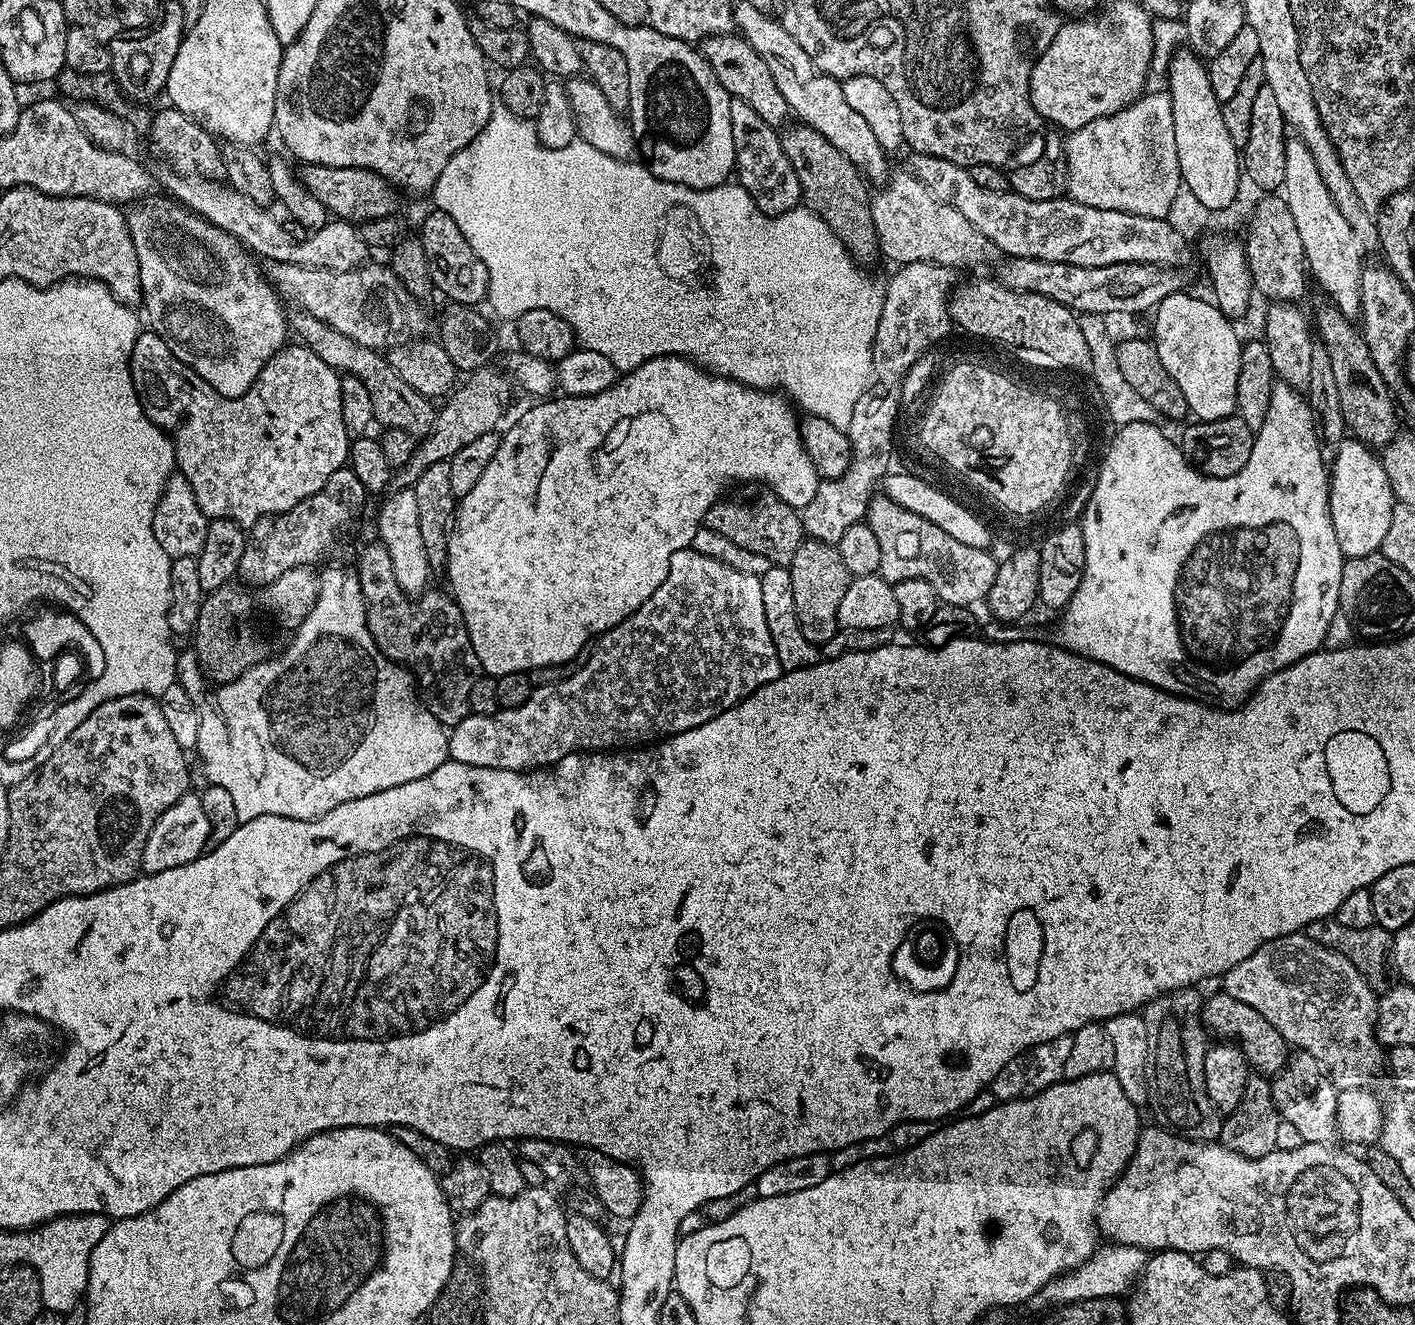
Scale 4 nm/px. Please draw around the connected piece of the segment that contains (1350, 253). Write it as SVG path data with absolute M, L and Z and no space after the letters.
M1299 138L1289 139L1284 145L1282 195L1290 214L1294 214L1294 223L1298 225L1298 234L1302 237L1307 271L1316 275L1317 282L1324 287L1323 295L1338 306L1344 316L1359 317L1362 302L1360 279L1366 267L1365 261L1360 261L1360 239L1354 234L1350 222L1342 218L1342 210L1338 210L1334 198L1330 198L1330 190L1326 190L1326 182L1322 182L1322 174L1318 174L1314 156Z

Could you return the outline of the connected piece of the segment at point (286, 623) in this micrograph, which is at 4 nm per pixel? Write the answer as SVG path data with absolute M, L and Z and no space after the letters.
M307 567L288 570L286 574L282 574L282 578L269 584L249 586L243 582L233 582L207 593L194 629L194 637L196 636L194 651L197 660L200 661L203 675L207 679L209 676L210 679L216 680L217 685L229 684L230 681L238 679L246 670L253 668L255 664L273 659L285 647L284 639L288 635L289 639L300 631L300 623L306 618L306 614L310 614L318 598L319 589L319 575L311 567Z

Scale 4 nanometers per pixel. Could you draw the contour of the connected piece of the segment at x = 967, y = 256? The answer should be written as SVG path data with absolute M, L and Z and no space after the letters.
M904 170L895 176L896 173L877 191L881 192L877 196L875 193L870 200L876 243L879 251L883 255L885 252L893 260L893 265L930 262L941 264L943 268L949 270L957 270L956 268L970 268L974 264L988 264L992 259L997 259L998 253L994 242L990 242L990 238L986 238L986 234L982 234L982 230L974 226L974 222L969 222L963 214L958 214L954 206L946 206L946 202L934 198L934 194L930 194L928 188L922 186L920 179L913 176L911 171Z

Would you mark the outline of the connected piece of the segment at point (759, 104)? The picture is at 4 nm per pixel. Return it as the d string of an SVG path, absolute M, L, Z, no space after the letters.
M739 34L709 36L703 41L702 51L720 85L735 99L746 102L746 106L750 106L750 110L755 110L772 128L779 129L785 123L783 120L789 119L788 103L778 90L778 82L774 82L774 74L770 74L770 66L762 62L754 46L746 43L743 36Z

